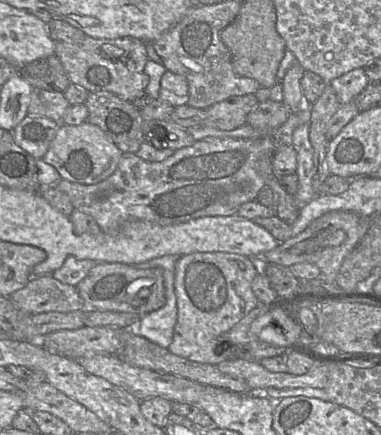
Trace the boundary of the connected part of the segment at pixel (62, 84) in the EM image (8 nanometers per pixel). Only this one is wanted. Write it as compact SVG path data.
M56 54L35 59L18 68L18 74L33 88L65 92L71 83Z

